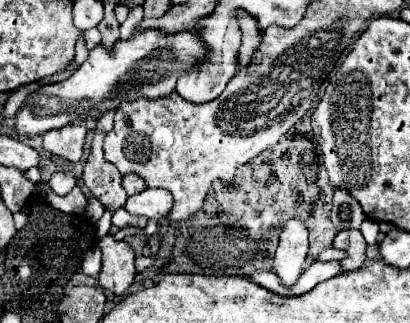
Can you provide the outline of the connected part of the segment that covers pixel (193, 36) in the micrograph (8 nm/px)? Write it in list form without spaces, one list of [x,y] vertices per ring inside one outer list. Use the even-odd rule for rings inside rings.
[[[148,28],[144,32],[136,32],[130,40],[118,40],[112,48],[98,44],[90,50],[88,60],[68,80],[40,86],[36,92],[28,94],[16,112],[16,134],[20,138],[30,138],[48,130],[60,130],[68,124],[80,124],[90,118],[98,120],[106,112],[124,104],[124,100],[156,100],[160,96],[168,96],[176,90],[180,72],[188,72],[188,68],[192,68],[192,64],[200,64],[204,56],[208,56],[208,48],[204,48],[204,40],[200,40],[196,30],[166,34],[158,28]],[[48,96],[60,100],[66,108],[50,114],[50,106],[46,106]]]

